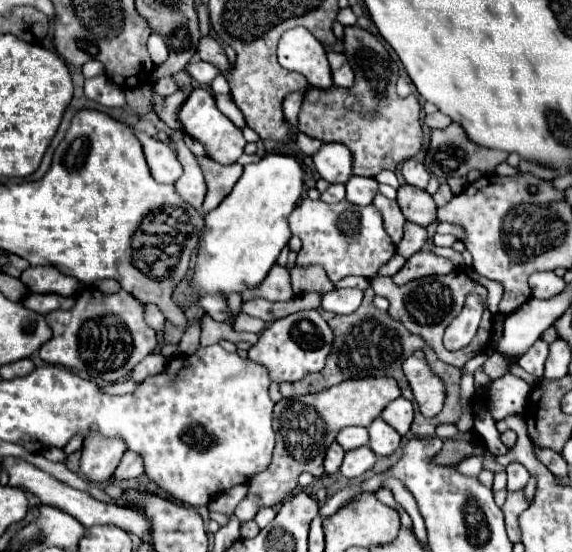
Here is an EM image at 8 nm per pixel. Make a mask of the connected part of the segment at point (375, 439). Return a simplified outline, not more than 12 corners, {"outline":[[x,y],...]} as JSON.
{"outline":[[384,421],[368,427],[368,447],[376,455],[390,455],[400,445],[400,435]]}

